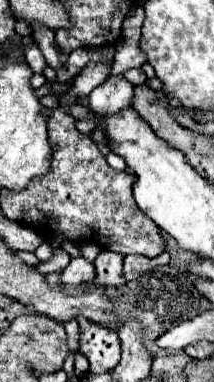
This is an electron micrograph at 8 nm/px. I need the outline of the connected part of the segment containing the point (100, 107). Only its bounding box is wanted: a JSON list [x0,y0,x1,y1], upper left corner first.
[89,78,133,118]

